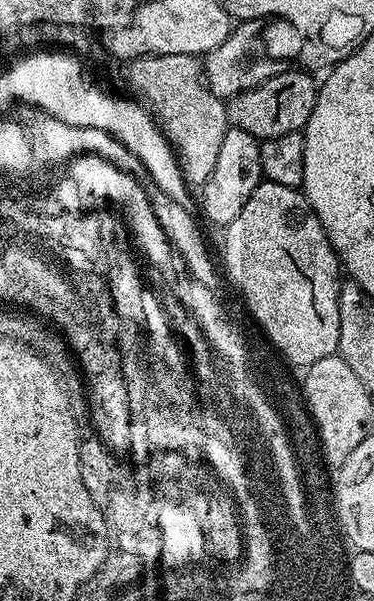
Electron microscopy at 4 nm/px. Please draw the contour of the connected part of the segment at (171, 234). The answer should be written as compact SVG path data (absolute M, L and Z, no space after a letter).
M38 116L38 119L34 122L34 127L30 126L28 131L29 136L36 140L38 153L43 154L45 160L63 157L65 161L68 161L78 157L79 154L95 154L104 160L108 160L108 164L120 168L120 172L132 176L144 188L144 192L148 196L148 204L152 204L152 213L155 214L164 236L174 247L175 255L180 259L186 273L200 284L211 288L217 287L220 270L219 267L218 270L214 267L214 262L210 259L210 250L206 247L206 238L202 235L197 220L190 215L191 207L176 204L176 200L169 198L158 187L156 180L152 180L152 176L148 176L148 168L144 168L144 164L138 157L129 148L124 148L124 144L120 140L116 140L116 136L112 136L100 128L84 128L49 116Z

